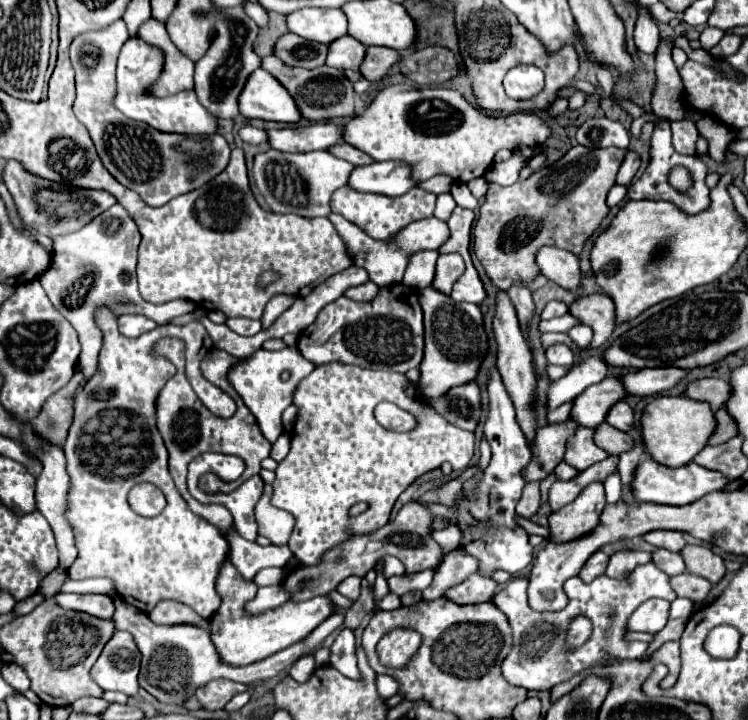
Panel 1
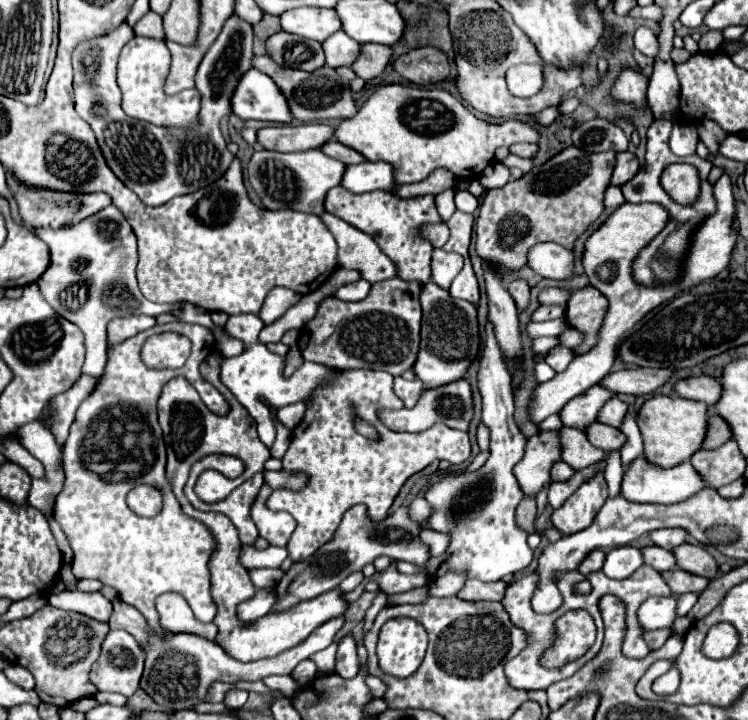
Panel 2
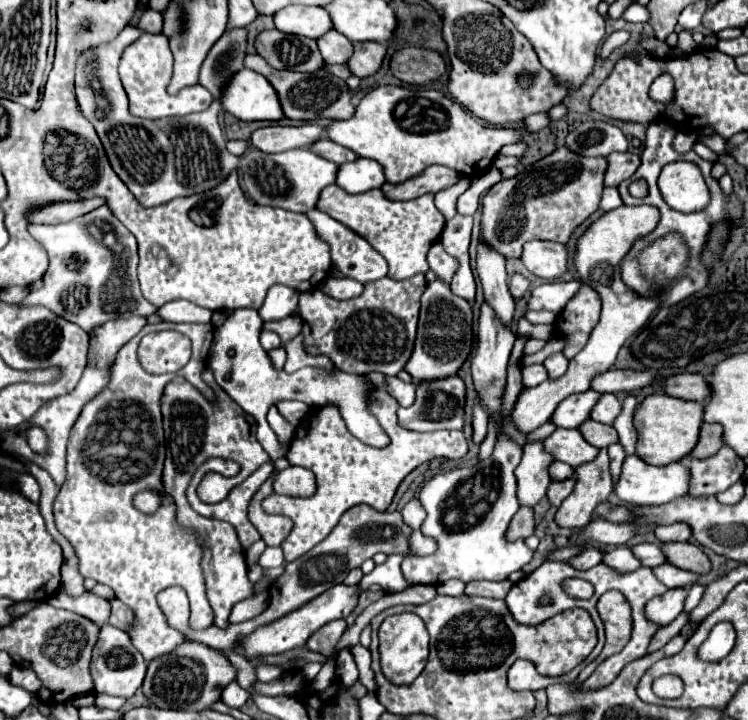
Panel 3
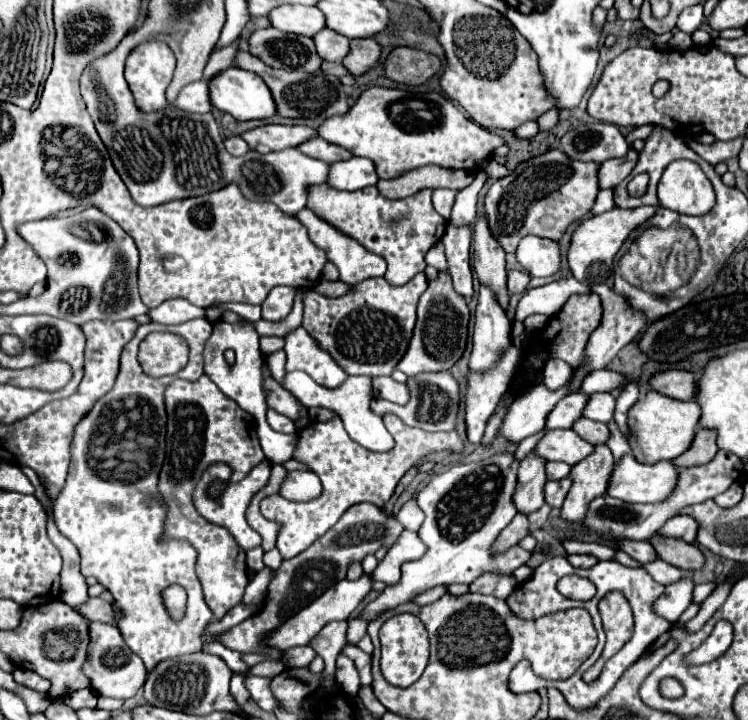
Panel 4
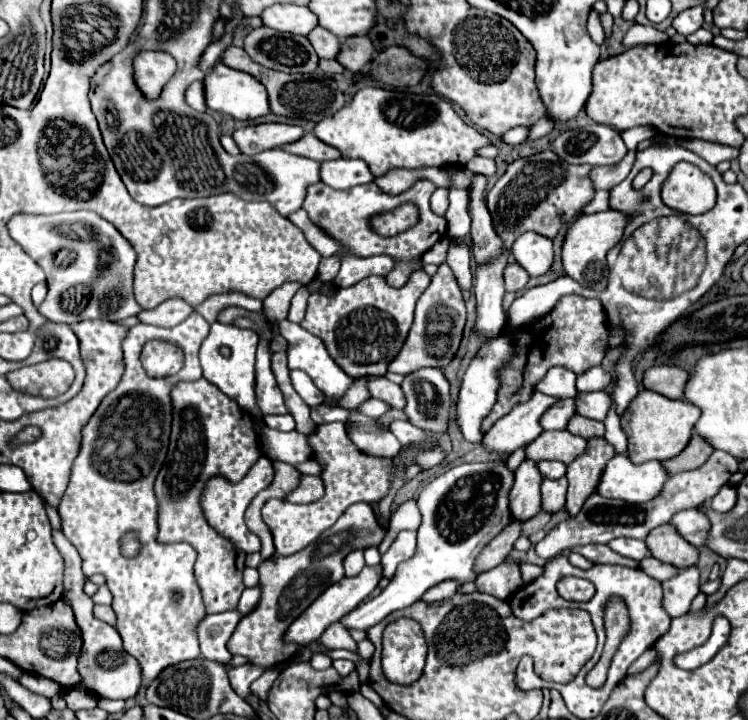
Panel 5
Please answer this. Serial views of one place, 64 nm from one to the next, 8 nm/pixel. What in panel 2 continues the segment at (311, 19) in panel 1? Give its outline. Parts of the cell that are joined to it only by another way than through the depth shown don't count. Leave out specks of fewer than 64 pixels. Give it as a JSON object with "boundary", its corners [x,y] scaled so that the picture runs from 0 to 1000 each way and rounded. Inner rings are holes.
{"boundary":[[[393,11],[374,22],[374,33],[382,44],[425,58],[444,50],[444,44],[457,42],[455,25],[439,11]]]}

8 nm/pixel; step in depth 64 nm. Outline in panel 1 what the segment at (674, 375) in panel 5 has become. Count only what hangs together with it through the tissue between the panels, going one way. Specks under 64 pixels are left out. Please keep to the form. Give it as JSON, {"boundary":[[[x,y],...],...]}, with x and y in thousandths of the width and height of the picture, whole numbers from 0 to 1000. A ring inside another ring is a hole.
{"boundary":[[[939,525],[939,528],[920,533],[917,547],[928,556],[947,558],[952,564],[952,569],[960,569],[963,564],[968,564],[973,558],[973,550],[979,547],[979,536],[971,528]]]}

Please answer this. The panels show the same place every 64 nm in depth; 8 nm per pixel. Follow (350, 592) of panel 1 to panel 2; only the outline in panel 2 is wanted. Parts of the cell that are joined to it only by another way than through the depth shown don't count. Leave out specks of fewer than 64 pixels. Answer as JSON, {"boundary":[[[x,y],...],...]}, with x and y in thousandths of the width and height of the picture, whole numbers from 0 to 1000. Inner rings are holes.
{"boundary":[[[473,794],[471,800],[465,800],[463,806],[455,808],[455,819],[457,819],[457,822],[471,822],[471,819],[484,808],[484,806],[487,806],[484,794]]]}

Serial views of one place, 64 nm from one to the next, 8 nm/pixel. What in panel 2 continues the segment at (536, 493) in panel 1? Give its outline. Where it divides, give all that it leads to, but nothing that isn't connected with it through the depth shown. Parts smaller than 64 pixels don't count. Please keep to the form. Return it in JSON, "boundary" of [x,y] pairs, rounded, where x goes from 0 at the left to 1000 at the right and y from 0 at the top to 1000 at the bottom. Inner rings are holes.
{"boundary":[[[701,689],[690,706],[690,725],[706,742],[714,739],[714,719],[717,719],[717,689]]]}

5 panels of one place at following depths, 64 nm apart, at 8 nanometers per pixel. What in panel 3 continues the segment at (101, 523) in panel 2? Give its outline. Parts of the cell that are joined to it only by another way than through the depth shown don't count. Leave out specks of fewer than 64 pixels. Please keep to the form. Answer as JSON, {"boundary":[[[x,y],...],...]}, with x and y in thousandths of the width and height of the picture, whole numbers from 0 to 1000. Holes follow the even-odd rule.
{"boundary":[[[214,447],[214,450],[198,450],[190,461],[179,467],[174,475],[168,475],[158,492],[155,500],[147,511],[147,531],[142,539],[126,550],[107,572],[107,581],[102,583],[94,611],[91,611],[91,631],[88,631],[88,669],[83,672],[80,683],[71,699],[71,714],[78,736],[88,744],[88,750],[96,756],[102,772],[104,772],[104,794],[112,803],[123,803],[134,811],[147,814],[155,822],[155,831],[163,833],[171,844],[179,847],[182,864],[176,875],[171,878],[179,897],[187,903],[195,919],[201,919],[209,911],[230,906],[235,897],[241,897],[249,883],[241,881],[238,875],[227,872],[222,867],[222,858],[217,847],[209,839],[209,825],[219,817],[227,814],[241,814],[249,819],[254,831],[254,869],[262,875],[278,872],[286,864],[286,850],[281,844],[281,836],[275,831],[275,811],[273,811],[273,797],[270,797],[270,758],[265,753],[265,744],[257,733],[246,733],[235,725],[235,703],[214,703],[209,714],[190,714],[176,703],[176,689],[187,681],[206,681],[217,683],[217,650],[219,650],[219,600],[217,600],[217,575],[214,575],[214,553],[219,536],[233,525],[233,522],[246,522],[249,528],[259,531],[259,536],[273,544],[275,531],[267,525],[270,511],[275,508],[275,494],[281,486],[286,469],[286,453],[283,450],[230,450],[230,447]],[[214,458],[235,458],[243,461],[246,467],[257,469],[257,497],[254,503],[233,519],[198,519],[182,494],[182,486],[191,467],[198,461],[214,461]],[[166,597],[171,597],[168,617],[176,622],[176,631],[166,633],[163,642],[147,639],[147,625],[152,617],[166,614]]]}

